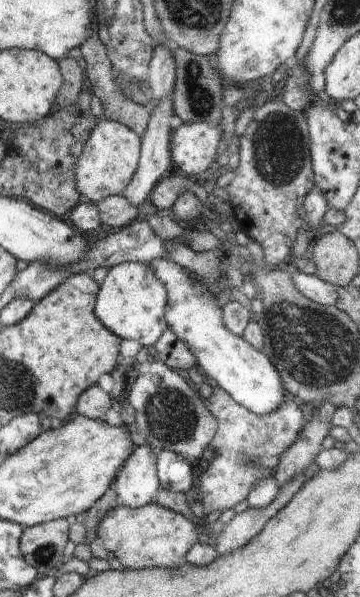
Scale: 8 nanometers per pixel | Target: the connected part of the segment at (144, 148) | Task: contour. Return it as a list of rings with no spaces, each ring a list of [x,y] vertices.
[[[169,94],[169,96],[165,96],[165,98],[161,98],[159,102],[154,103],[155,108],[153,108],[153,111],[150,111],[151,118],[149,118],[147,130],[145,130],[145,134],[143,134],[141,138],[140,158],[137,170],[135,170],[131,182],[129,182],[125,190],[121,192],[121,196],[135,207],[143,204],[151,190],[153,190],[157,182],[161,180],[164,176],[163,174],[165,174],[171,166],[170,145],[172,134],[175,127],[179,127],[182,124],[173,112],[173,102],[171,102],[171,100],[172,94]]]

